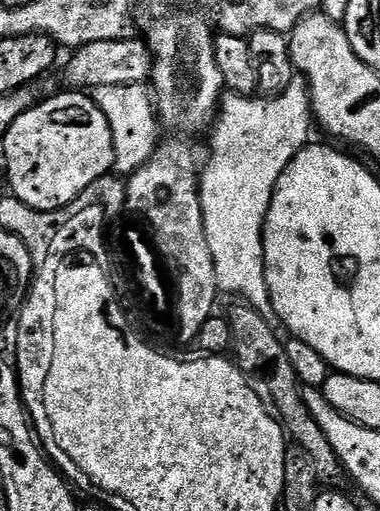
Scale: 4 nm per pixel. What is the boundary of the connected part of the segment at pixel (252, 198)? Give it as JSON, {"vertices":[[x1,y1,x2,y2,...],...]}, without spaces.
{"vertices":[[295,80,285,89,285,93,276,96,246,96,243,94,234,94,232,92,226,93,222,97,219,107,219,113,216,115,215,121,211,126,211,135,213,139,210,140,209,146,213,149,213,155,209,158,209,163,204,163,203,169,200,171,201,175,201,211,203,212,203,224,207,232,207,248,211,248,211,260,215,264,215,276,217,277,217,289,229,294,238,294,240,301,244,305,255,308,255,312,259,312,259,316,263,316,263,320,267,320,267,324,271,324,271,328,275,332,275,336,280,342,285,342,291,336,289,329,281,324,279,316,275,312,275,308,271,304,271,292,267,288,267,276,265,275,265,253,263,252,263,232,265,231,265,217,269,211,269,205,273,199,273,193,277,187,279,176,283,176,283,172,287,168,287,164,291,164,291,160,296,156,305,145,306,139,301,138,281,138,281,126,277,121,280,120,280,110,305,110,310,109,311,103,309,100,309,91,306,83,301,80]]}

